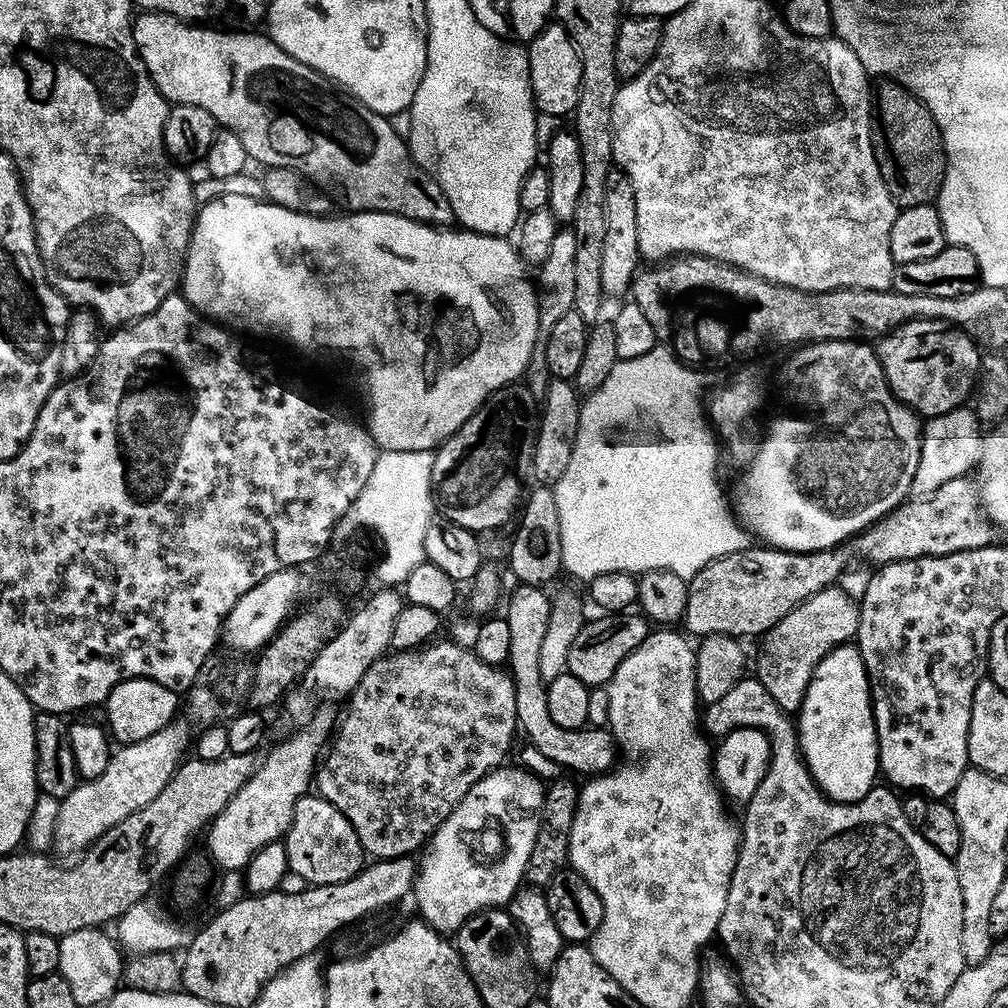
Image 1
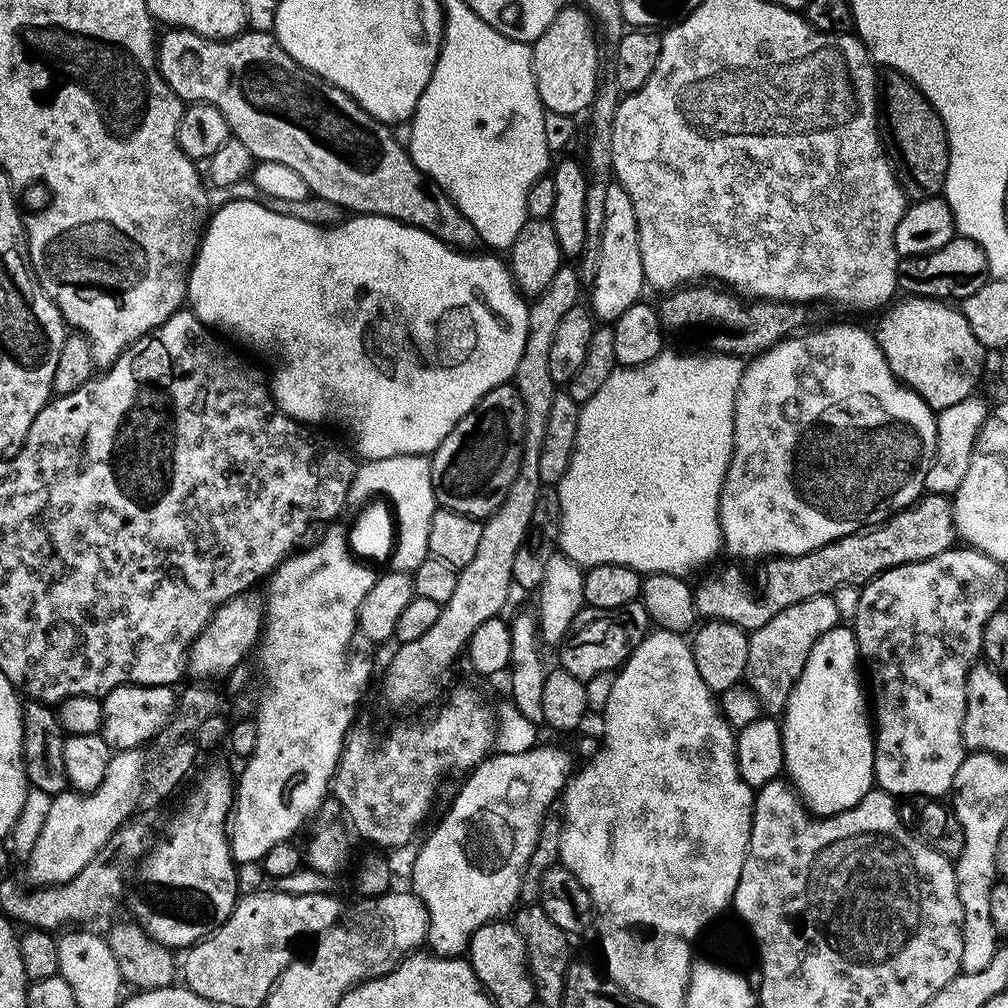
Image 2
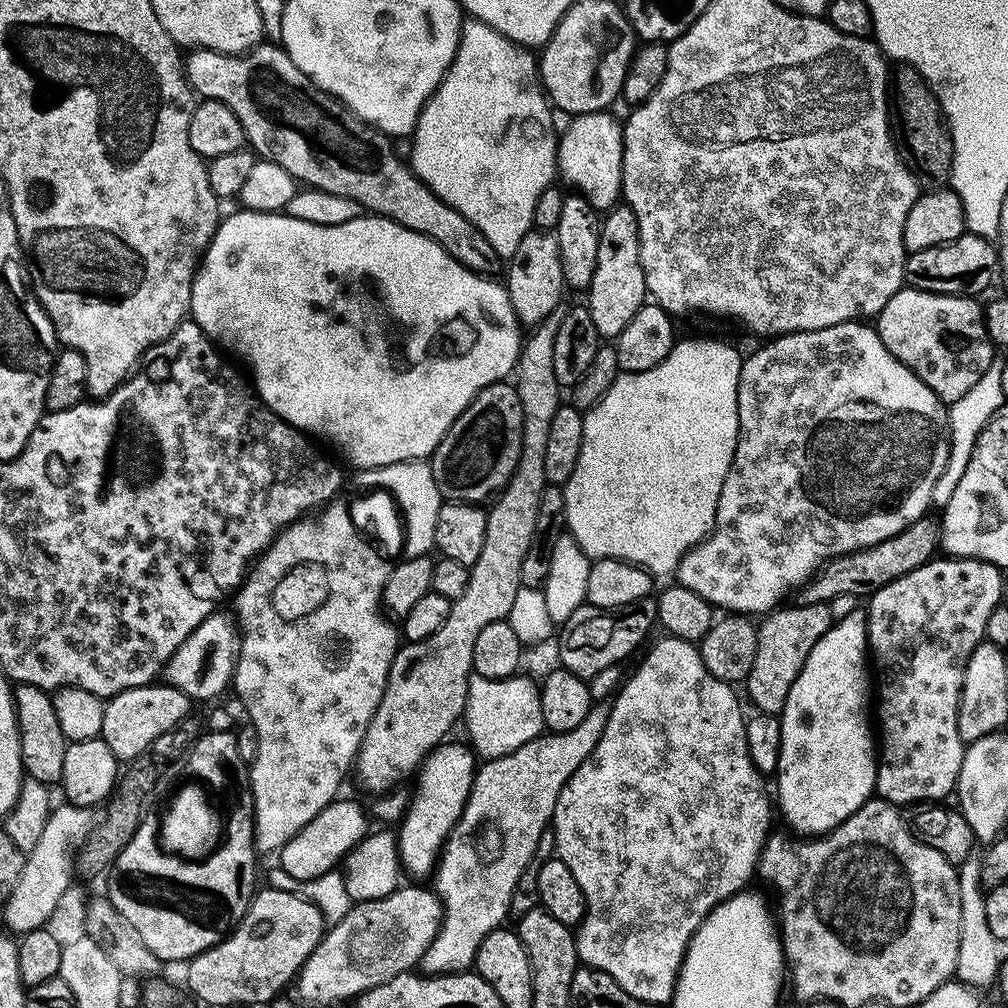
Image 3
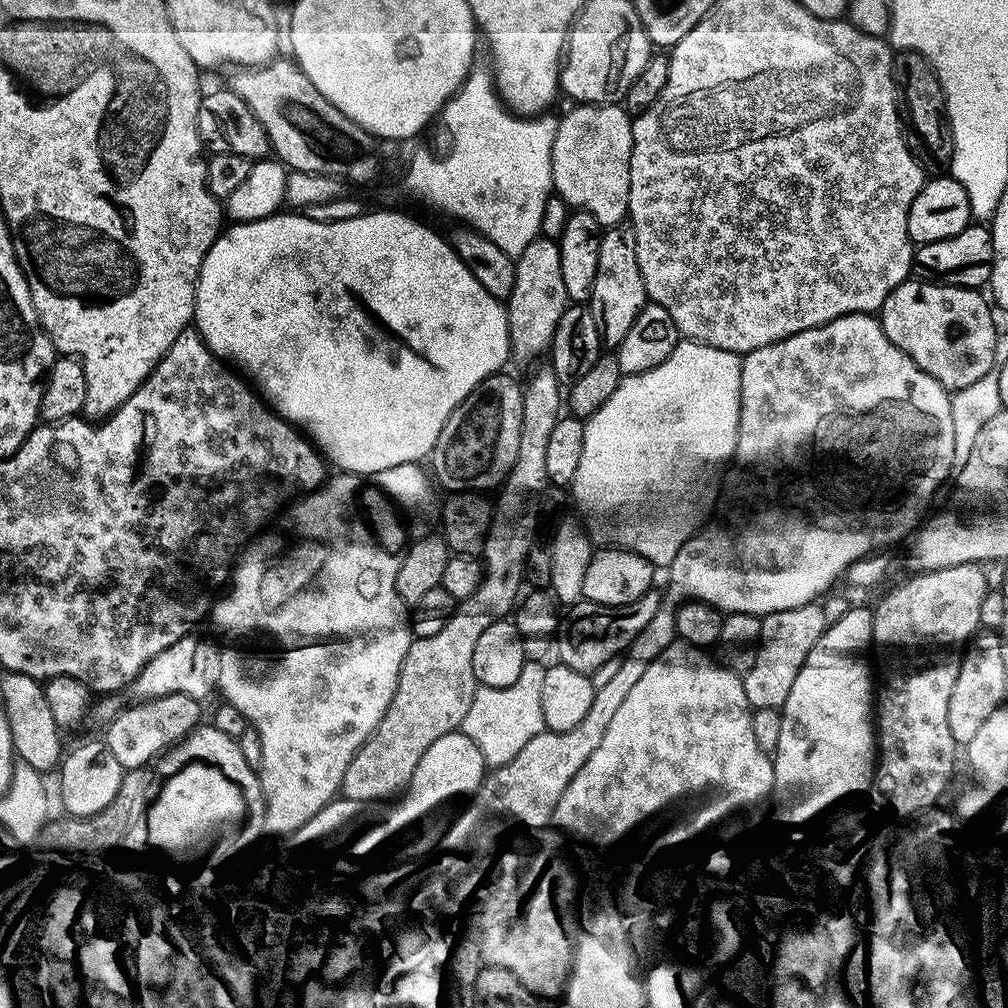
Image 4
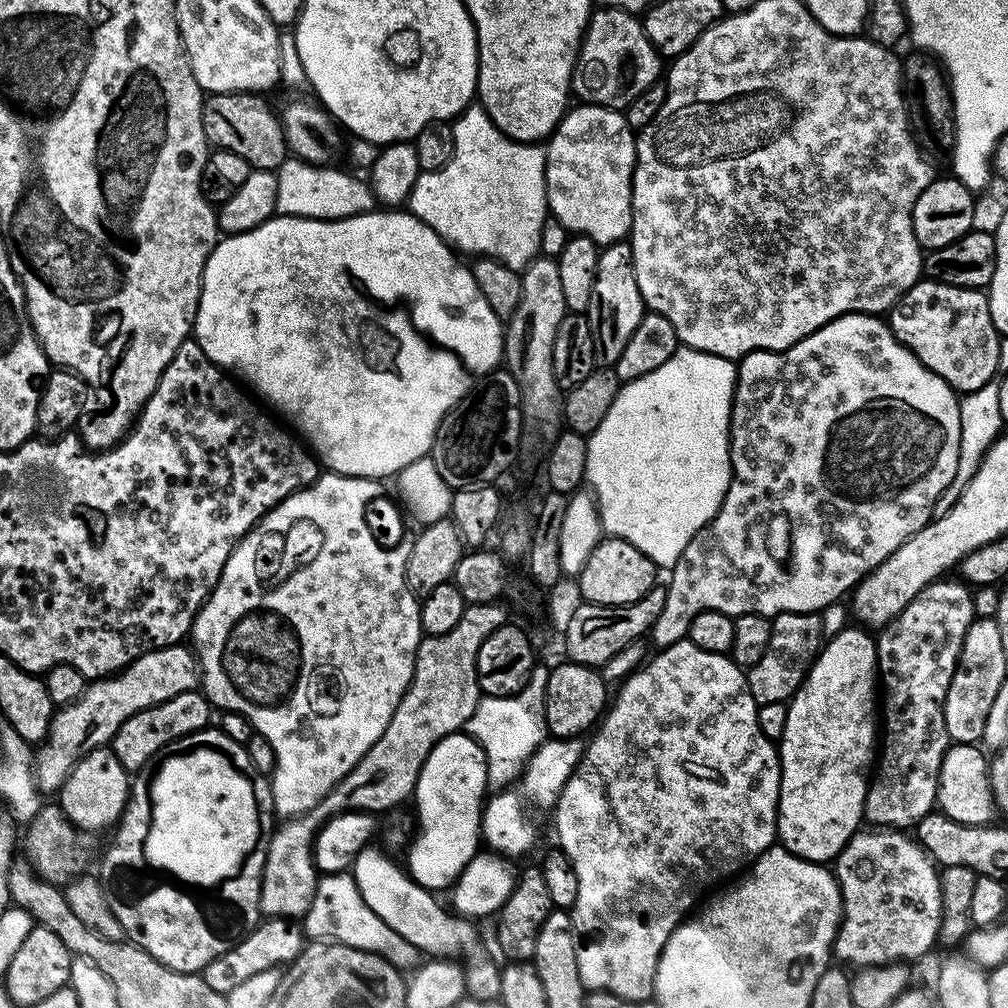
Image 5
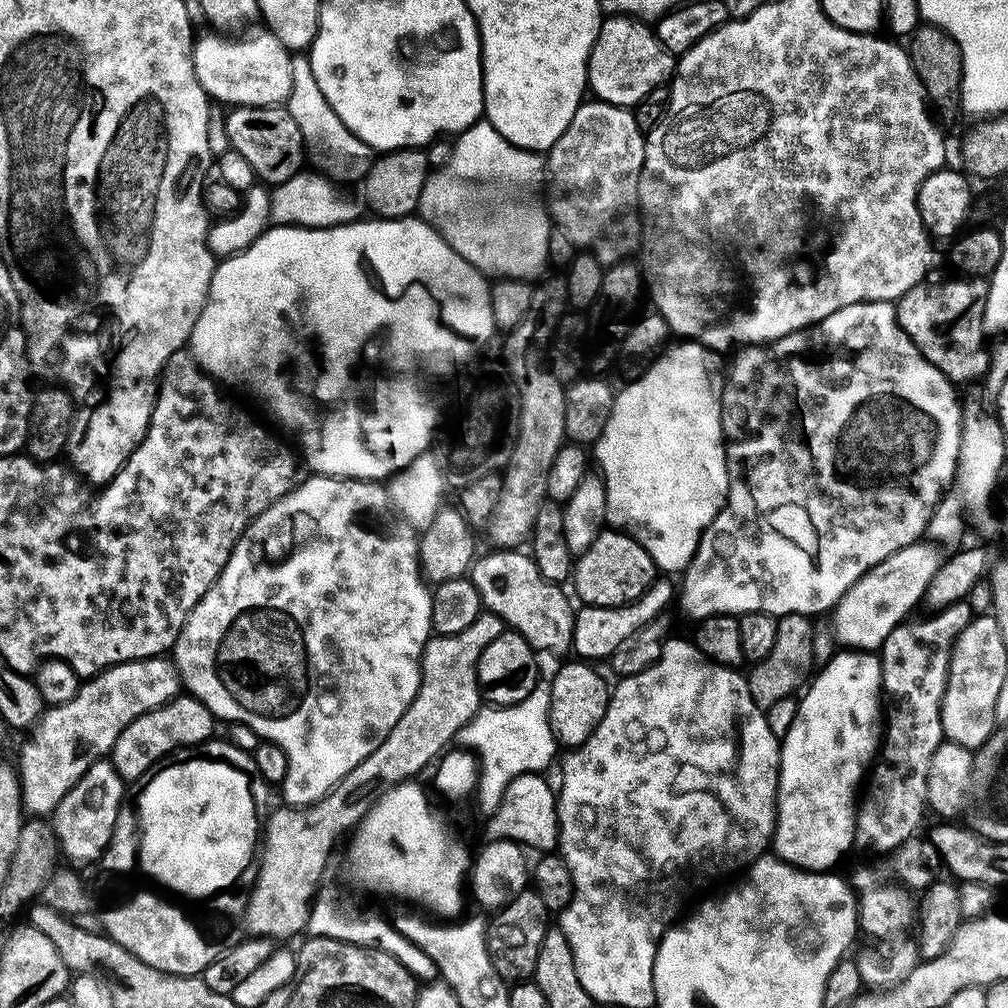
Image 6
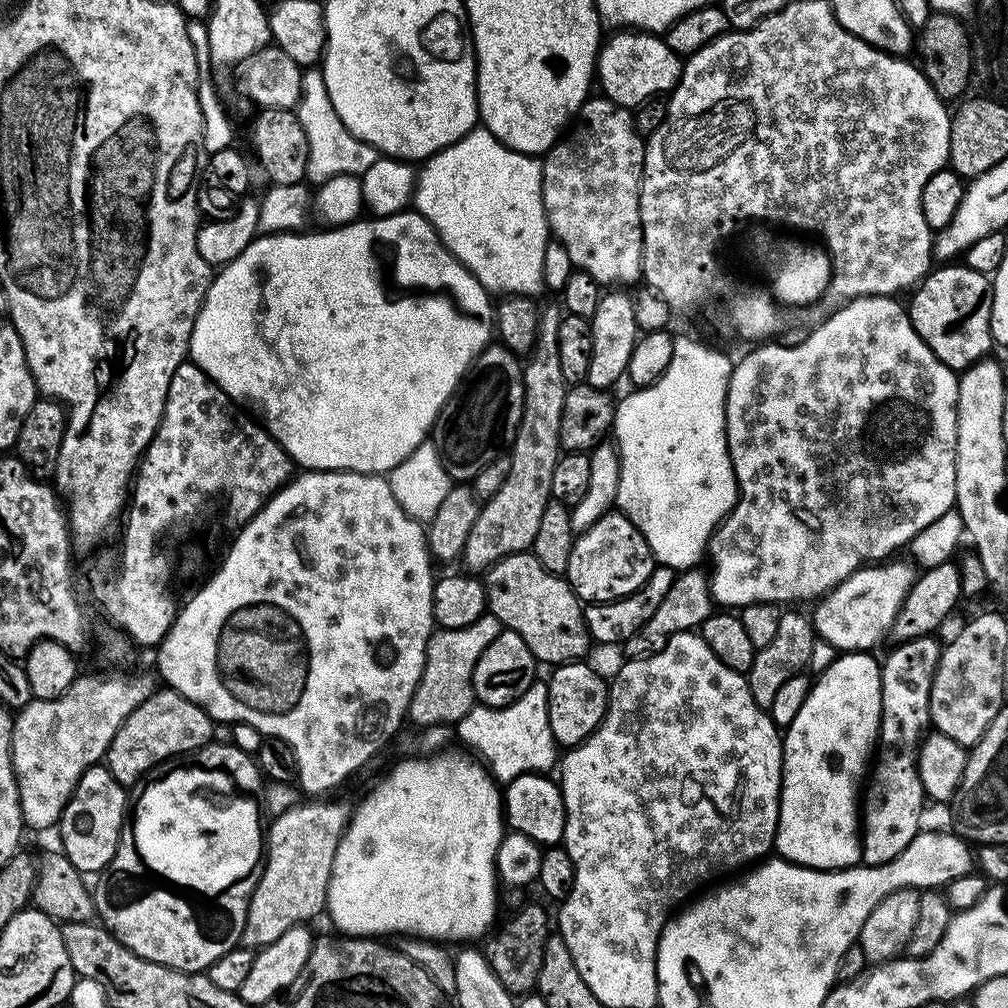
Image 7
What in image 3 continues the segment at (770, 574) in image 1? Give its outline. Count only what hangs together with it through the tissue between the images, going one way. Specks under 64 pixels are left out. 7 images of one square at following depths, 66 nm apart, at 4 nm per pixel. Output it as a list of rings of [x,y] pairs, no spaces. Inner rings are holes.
[[[935,519],[914,522],[906,526],[906,530],[874,546],[835,556],[807,584],[800,585],[795,593],[795,603],[800,606],[824,606],[839,596],[867,598],[882,586],[894,582],[894,578],[902,578],[902,574],[910,574],[910,570],[918,570],[918,566],[928,563],[937,555],[939,542],[940,530]]]

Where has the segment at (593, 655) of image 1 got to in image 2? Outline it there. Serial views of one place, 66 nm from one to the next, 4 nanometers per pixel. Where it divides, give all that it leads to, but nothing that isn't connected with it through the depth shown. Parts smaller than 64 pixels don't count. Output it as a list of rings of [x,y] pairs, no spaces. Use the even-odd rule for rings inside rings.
[[[640,600],[610,611],[586,606],[575,616],[568,635],[561,643],[559,665],[579,680],[590,682],[590,679],[621,666],[650,634],[651,628],[649,612]]]

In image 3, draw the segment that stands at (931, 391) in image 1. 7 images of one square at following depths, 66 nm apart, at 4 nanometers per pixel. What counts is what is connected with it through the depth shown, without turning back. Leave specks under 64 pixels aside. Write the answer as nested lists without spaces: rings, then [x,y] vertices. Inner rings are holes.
[[[905,286],[897,290],[894,298],[886,302],[886,306],[882,306],[879,316],[874,320],[876,333],[882,338],[886,350],[890,350],[890,354],[894,354],[898,362],[918,374],[918,378],[922,378],[922,382],[926,382],[926,386],[930,386],[937,398],[948,406],[962,398],[962,394],[966,394],[966,390],[970,390],[982,378],[994,355],[994,345],[988,338],[987,328],[984,327],[981,305],[976,303],[970,296],[951,296]]]

